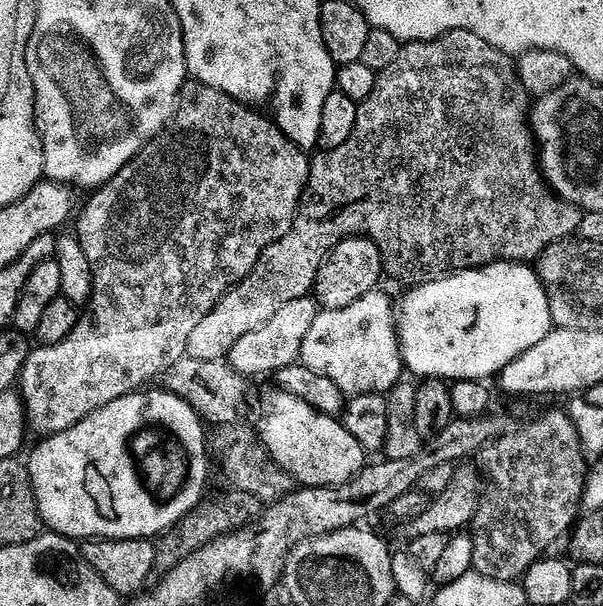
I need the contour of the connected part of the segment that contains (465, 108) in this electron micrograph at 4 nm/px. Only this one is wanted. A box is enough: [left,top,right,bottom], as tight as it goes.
[229,29,584,334]

